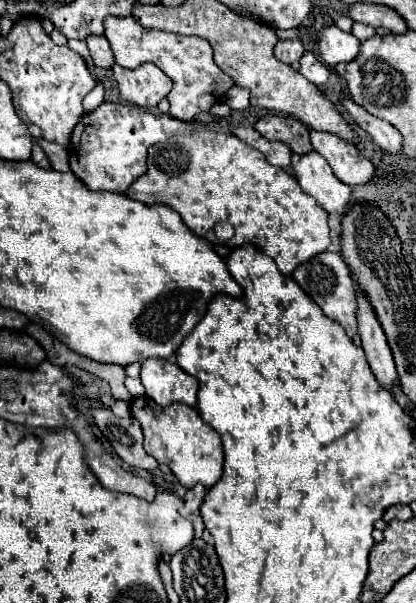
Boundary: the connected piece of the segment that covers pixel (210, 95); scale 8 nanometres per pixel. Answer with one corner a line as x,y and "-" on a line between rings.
108,16
104,20
104,28
106,28
104,36
112,46
116,64
124,68
136,68
142,62
152,62
158,68
162,68
162,72
174,82
174,88
168,94
170,114
180,120
192,120
198,114
210,112
214,104
222,102
230,86
234,86
232,78
228,78
228,74
222,72
220,66
214,62
212,46
204,38
150,30
144,28
134,16
126,16
126,18

